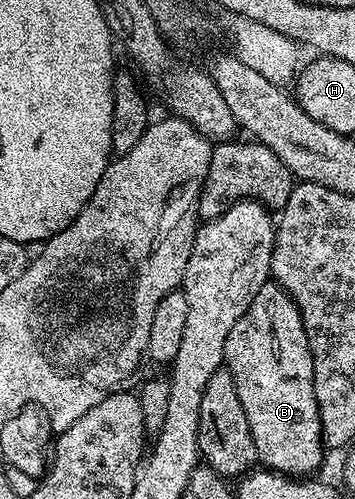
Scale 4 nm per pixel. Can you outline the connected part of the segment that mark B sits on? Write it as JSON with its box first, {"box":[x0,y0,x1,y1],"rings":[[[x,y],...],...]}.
{"box":[224,283,326,479],"rings":[[[275,283],[266,284],[256,292],[250,307],[234,323],[226,339],[224,365],[234,379],[238,399],[242,399],[242,411],[246,411],[246,423],[250,423],[259,464],[293,479],[315,474],[312,472],[323,463],[326,450],[320,436],[320,416],[314,395],[314,363],[300,312],[288,292]]]}

